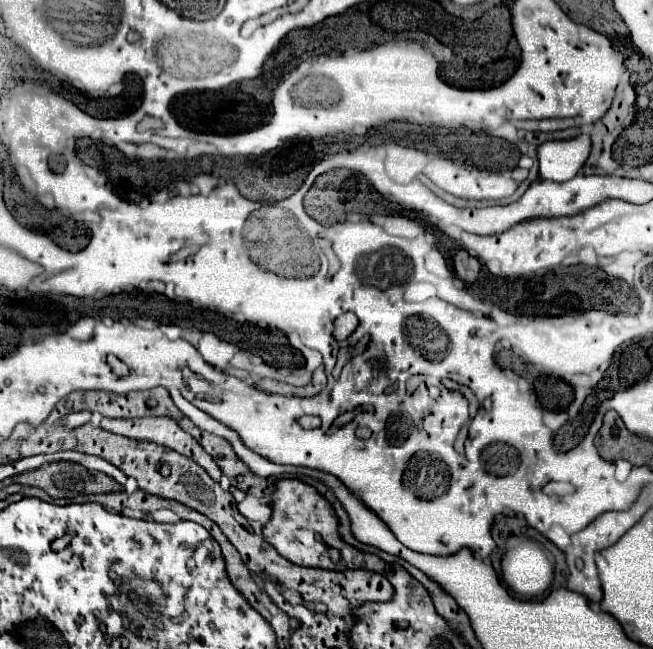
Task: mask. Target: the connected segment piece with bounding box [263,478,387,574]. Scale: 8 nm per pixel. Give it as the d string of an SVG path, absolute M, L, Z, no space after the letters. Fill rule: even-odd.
M293 478L293 480L277 480L273 492L273 518L265 524L263 534L269 544L277 548L281 556L291 560L299 566L317 566L317 568L333 568L333 570L347 570L347 568L365 568L385 572L385 562L369 552L361 552L349 546L339 536L339 520L331 506L331 502L319 494L313 486ZM329 550L339 550L339 558L331 558Z

